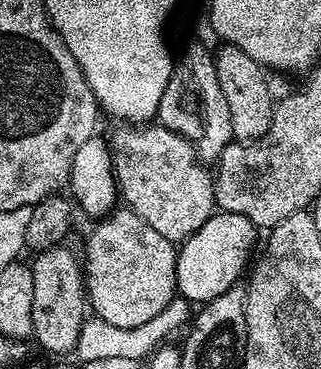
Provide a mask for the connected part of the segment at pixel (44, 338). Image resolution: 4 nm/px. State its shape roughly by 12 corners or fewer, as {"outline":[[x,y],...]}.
{"outline":[[68,246],[37,252],[32,336],[71,353],[86,285]]}

